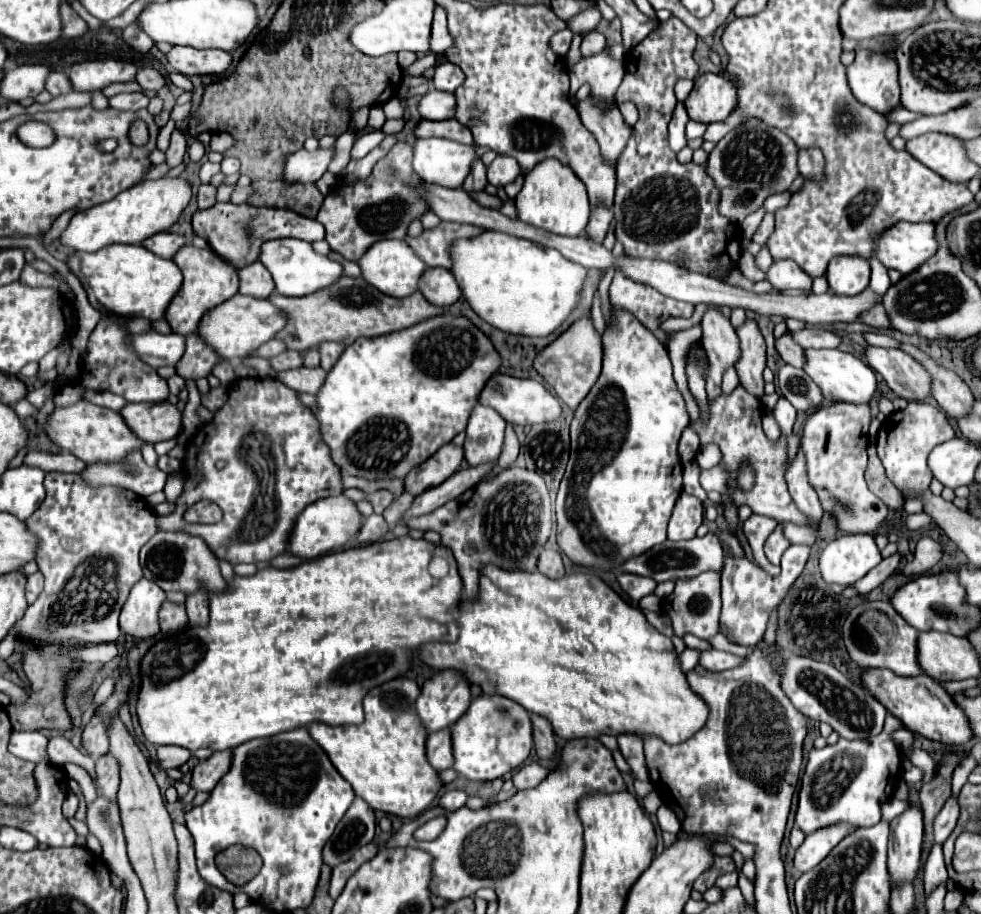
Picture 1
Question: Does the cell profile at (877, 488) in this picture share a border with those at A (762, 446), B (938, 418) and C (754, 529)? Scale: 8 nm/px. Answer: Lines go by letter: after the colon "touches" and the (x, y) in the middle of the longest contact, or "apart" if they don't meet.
A: apart
B: touches (885, 471)
C: apart

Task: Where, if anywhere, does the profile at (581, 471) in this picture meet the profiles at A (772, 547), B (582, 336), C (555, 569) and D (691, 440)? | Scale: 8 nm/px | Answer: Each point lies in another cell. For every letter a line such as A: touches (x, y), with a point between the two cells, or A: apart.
A: apart
B: touches (597, 379)
C: touches (561, 551)
D: touches (678, 443)

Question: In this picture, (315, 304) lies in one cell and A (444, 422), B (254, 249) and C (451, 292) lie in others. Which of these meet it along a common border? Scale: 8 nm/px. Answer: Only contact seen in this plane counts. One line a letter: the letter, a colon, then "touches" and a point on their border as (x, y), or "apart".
A: touches (396, 330)
B: apart
C: touches (429, 301)

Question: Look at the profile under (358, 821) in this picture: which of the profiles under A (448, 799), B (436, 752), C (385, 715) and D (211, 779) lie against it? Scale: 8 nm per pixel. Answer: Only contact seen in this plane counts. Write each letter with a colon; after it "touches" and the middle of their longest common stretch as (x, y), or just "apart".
A: apart
B: apart
C: touches (365, 802)
D: apart

